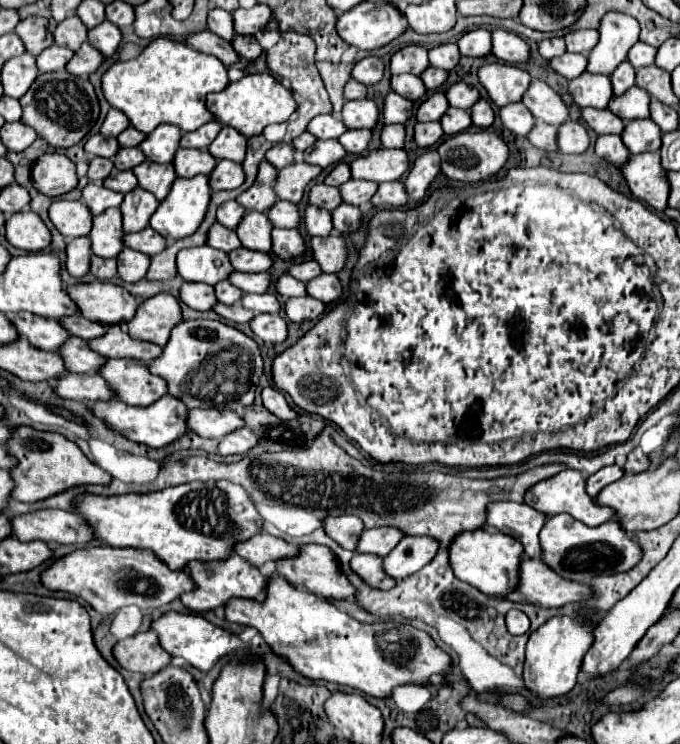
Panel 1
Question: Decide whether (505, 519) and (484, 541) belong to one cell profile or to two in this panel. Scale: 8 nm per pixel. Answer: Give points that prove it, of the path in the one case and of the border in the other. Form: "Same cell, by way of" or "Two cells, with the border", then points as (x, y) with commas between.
Two cells, with the border (485, 527), (487, 529), (491, 529), (491, 531), (501, 532), (505, 535), (510, 535), (512, 538), (518, 539), (523, 544), (524, 547), (524, 558)

